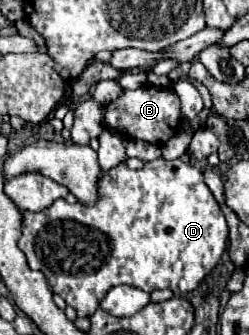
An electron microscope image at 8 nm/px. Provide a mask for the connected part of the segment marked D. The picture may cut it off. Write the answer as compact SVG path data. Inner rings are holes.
M159 157L137 171L127 165L117 165L107 171L103 179L99 199L93 205L71 205L65 199L57 199L45 211L23 213L19 249L25 253L29 267L41 271L51 291L61 295L67 305L75 307L79 317L91 317L107 295L107 289L115 285L131 285L147 293L171 289L175 295L197 289L219 263L229 237L225 215L205 185L201 169L181 159L165 161Z

